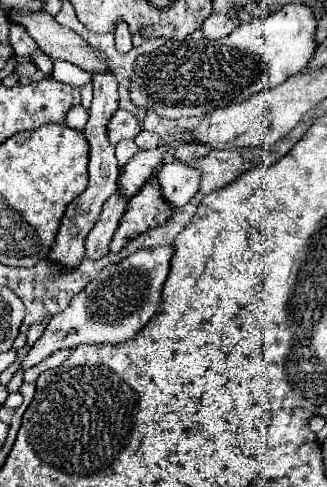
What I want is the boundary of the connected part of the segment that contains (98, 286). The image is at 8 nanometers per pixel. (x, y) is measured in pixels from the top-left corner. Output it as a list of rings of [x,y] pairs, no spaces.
[[[154,247],[136,251],[120,263],[102,269],[100,275],[82,293],[78,293],[62,313],[52,317],[44,335],[24,357],[22,369],[40,363],[58,349],[74,349],[84,343],[120,343],[124,339],[132,339],[132,335],[136,335],[160,307],[160,293],[172,255],[174,247]]]

